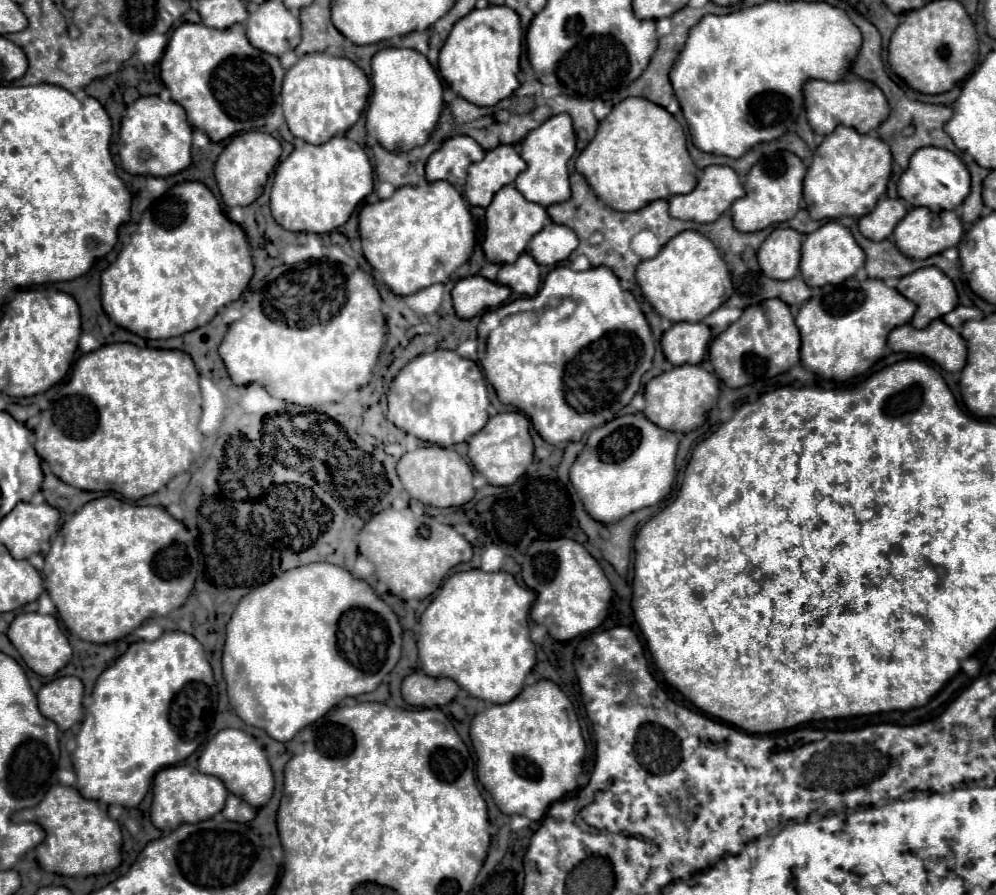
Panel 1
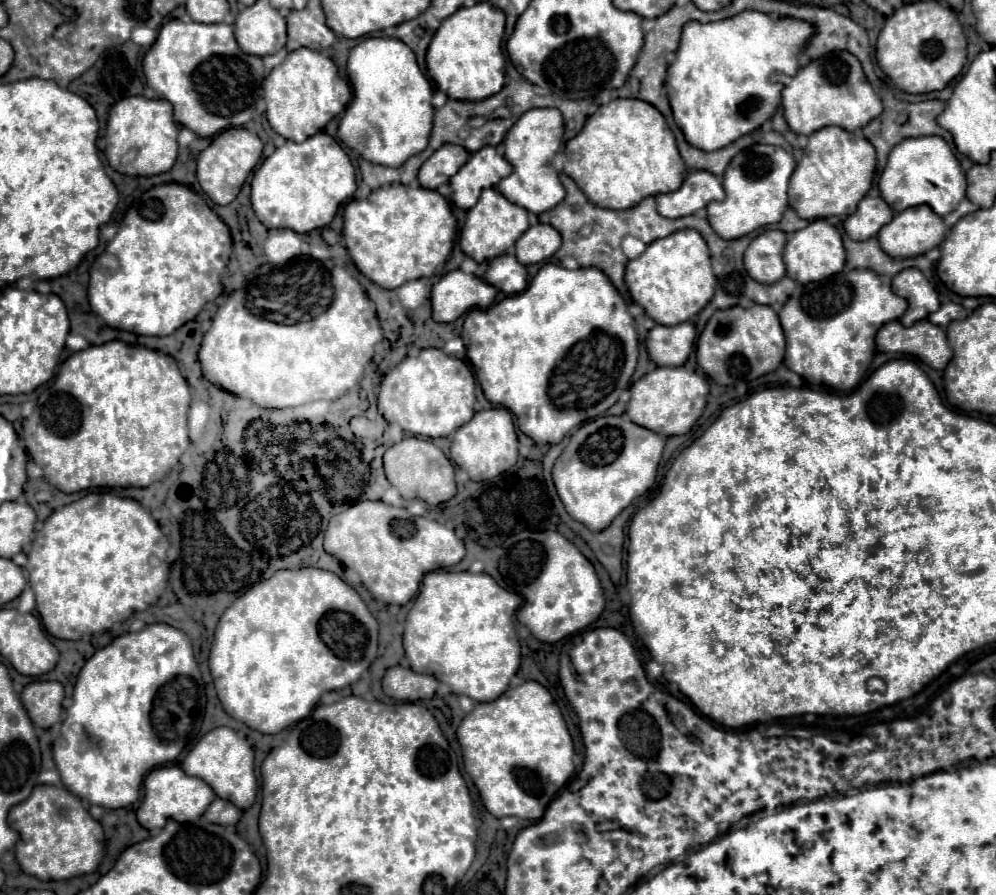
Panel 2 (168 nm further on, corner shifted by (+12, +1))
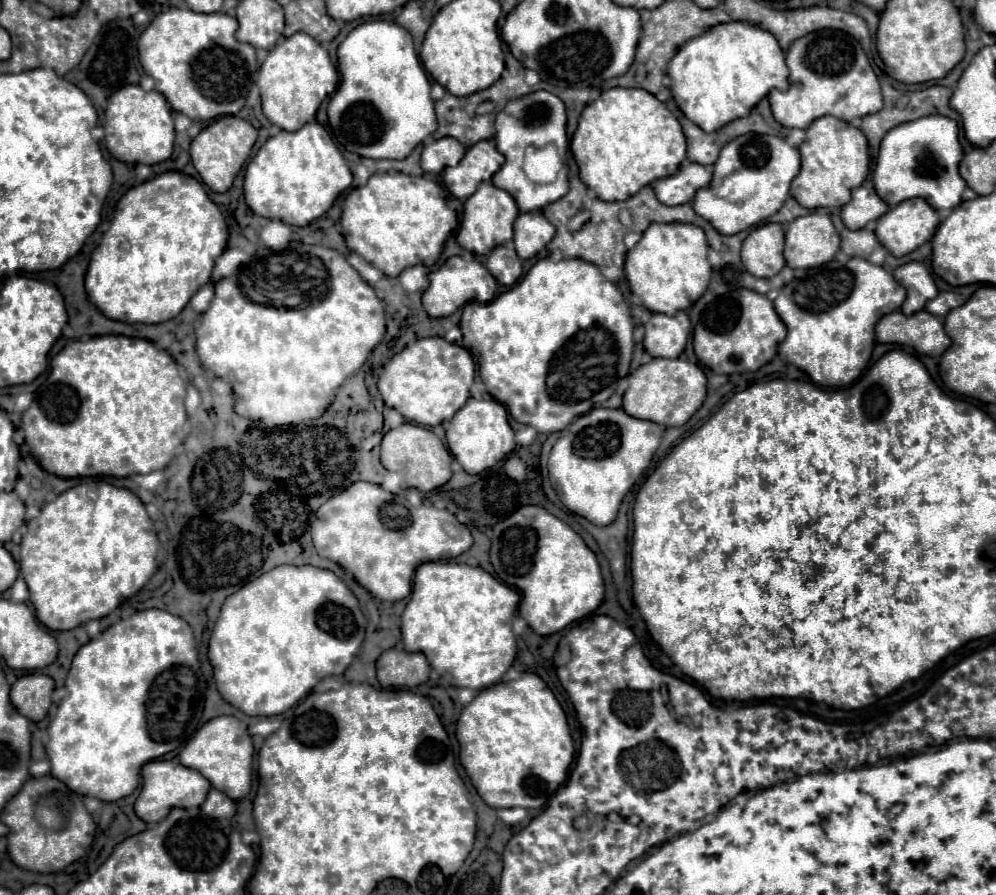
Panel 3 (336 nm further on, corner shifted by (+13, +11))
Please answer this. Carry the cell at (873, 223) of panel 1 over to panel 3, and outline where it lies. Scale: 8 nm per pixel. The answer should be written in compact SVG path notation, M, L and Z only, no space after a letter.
M862 185L854 189L852 201L842 207L842 221L848 229L862 229L888 211L888 205L876 195L874 187Z

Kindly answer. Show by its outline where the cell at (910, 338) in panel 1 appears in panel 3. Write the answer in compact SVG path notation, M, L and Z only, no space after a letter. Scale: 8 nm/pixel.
M902 311L888 313L875 327L880 343L908 345L920 355L940 357L950 347L950 337L944 333L942 319L928 311L918 311L906 317Z

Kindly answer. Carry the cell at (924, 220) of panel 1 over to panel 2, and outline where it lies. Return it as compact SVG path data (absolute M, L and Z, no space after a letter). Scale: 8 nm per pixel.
M911 207L893 217L887 227L881 227L877 239L891 257L917 257L945 239L947 227L931 207Z

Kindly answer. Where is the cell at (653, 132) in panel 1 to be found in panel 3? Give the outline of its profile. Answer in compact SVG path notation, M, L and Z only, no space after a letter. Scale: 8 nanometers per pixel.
M612 87L608 91L602 91L602 95L594 103L584 107L578 121L578 129L572 135L570 149L580 167L580 179L602 201L624 201L636 195L642 187L650 185L652 181L676 173L676 169L680 167L678 161L686 159L686 137L678 119L652 93L644 89Z

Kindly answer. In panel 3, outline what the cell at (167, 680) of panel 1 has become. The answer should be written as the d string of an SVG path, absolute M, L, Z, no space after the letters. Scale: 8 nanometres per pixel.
M162 609L138 611L132 617L110 625L100 639L82 645L74 655L66 677L68 695L60 701L56 717L48 727L46 755L52 765L52 775L66 783L74 793L90 795L102 801L118 801L134 793L142 765L174 751L184 743L186 721L190 719L188 705L198 681L196 672L200 672L200 661L192 627L178 615Z

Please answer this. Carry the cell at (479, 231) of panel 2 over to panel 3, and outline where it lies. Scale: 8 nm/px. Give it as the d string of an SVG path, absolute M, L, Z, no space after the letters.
M482 183L476 193L472 197L466 199L464 203L464 213L462 213L462 221L456 233L456 241L460 247L472 251L474 255L488 255L494 247L504 245L506 241L512 239L512 225L514 219L518 217L518 207L514 203L514 199L510 197L510 193L506 193L504 189L494 187L492 183Z

